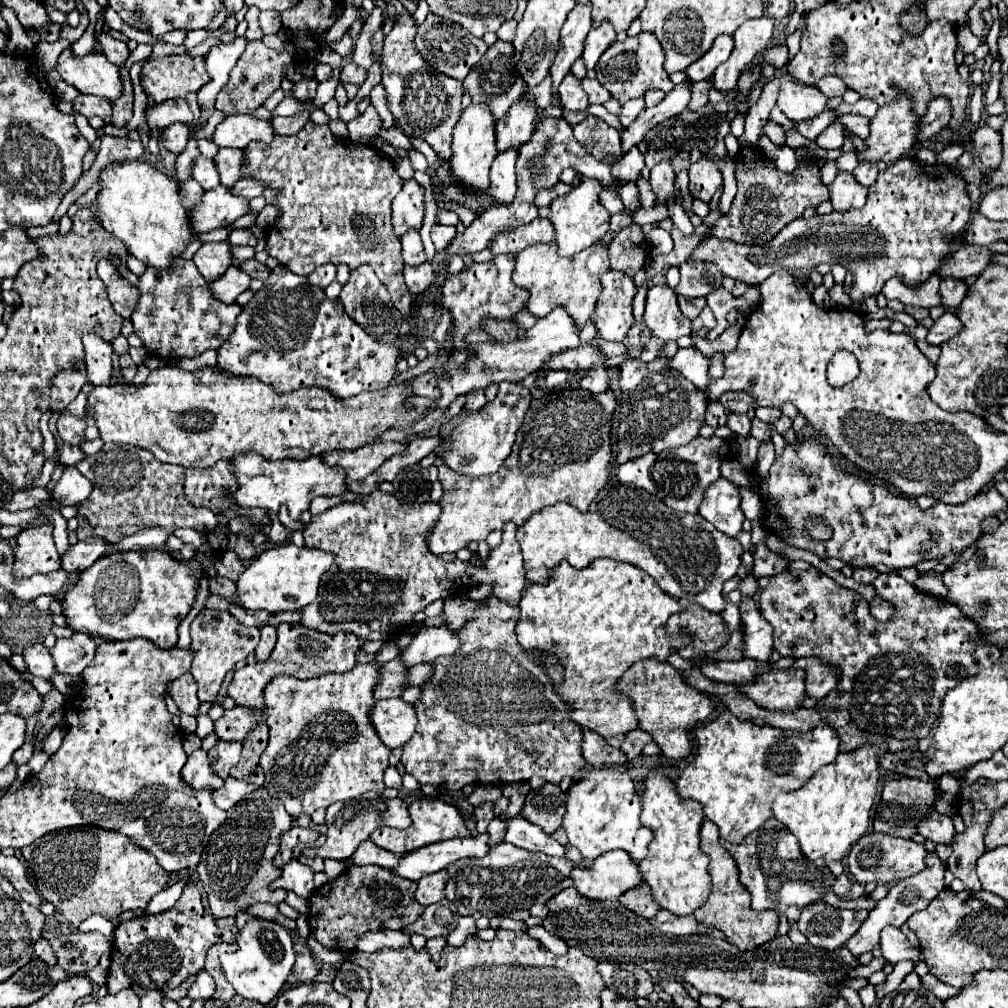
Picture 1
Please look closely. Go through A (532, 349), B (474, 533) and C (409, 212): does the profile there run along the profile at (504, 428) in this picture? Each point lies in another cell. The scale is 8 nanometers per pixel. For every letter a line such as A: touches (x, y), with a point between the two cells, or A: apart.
A: touches (510, 380)
B: touches (504, 459)
C: apart

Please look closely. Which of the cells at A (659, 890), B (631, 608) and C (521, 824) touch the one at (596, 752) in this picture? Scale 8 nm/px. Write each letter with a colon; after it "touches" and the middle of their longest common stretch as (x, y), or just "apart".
A: apart
B: touches (596, 732)
C: apart

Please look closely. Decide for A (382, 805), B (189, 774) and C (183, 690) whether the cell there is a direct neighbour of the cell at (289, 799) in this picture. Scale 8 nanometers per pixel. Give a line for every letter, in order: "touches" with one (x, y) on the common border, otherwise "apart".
A: touches (355, 798)
B: apart
C: apart

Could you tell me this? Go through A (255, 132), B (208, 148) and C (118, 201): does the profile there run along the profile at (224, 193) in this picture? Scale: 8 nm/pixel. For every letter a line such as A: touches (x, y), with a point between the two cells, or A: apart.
A: apart
B: apart
C: touches (190, 222)

